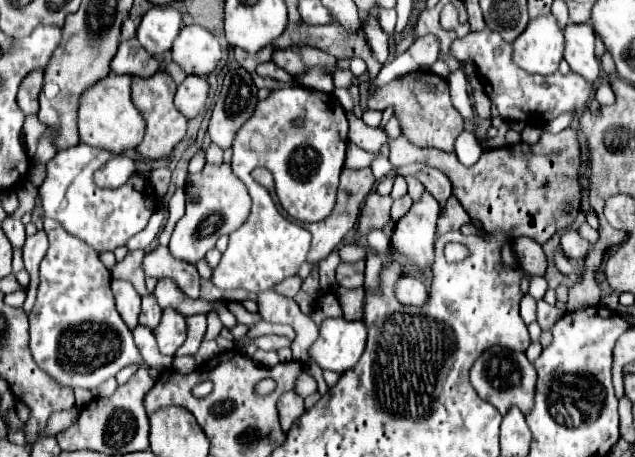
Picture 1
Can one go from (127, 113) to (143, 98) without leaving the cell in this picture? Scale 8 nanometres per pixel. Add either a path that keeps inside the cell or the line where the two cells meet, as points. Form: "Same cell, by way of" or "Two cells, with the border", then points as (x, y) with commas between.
Two cells, with the border (131, 76), (131, 98), (139, 112), (144, 116), (146, 124), (143, 141), (137, 146), (137, 150)

